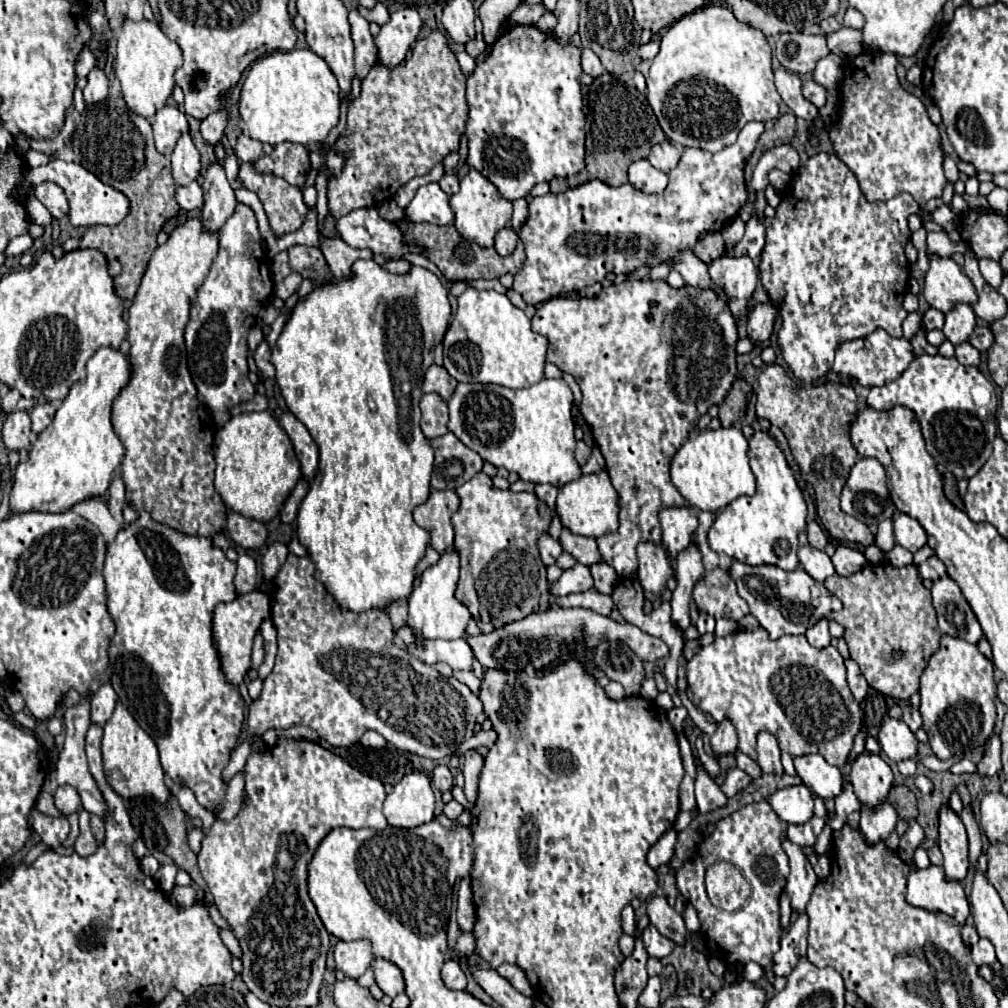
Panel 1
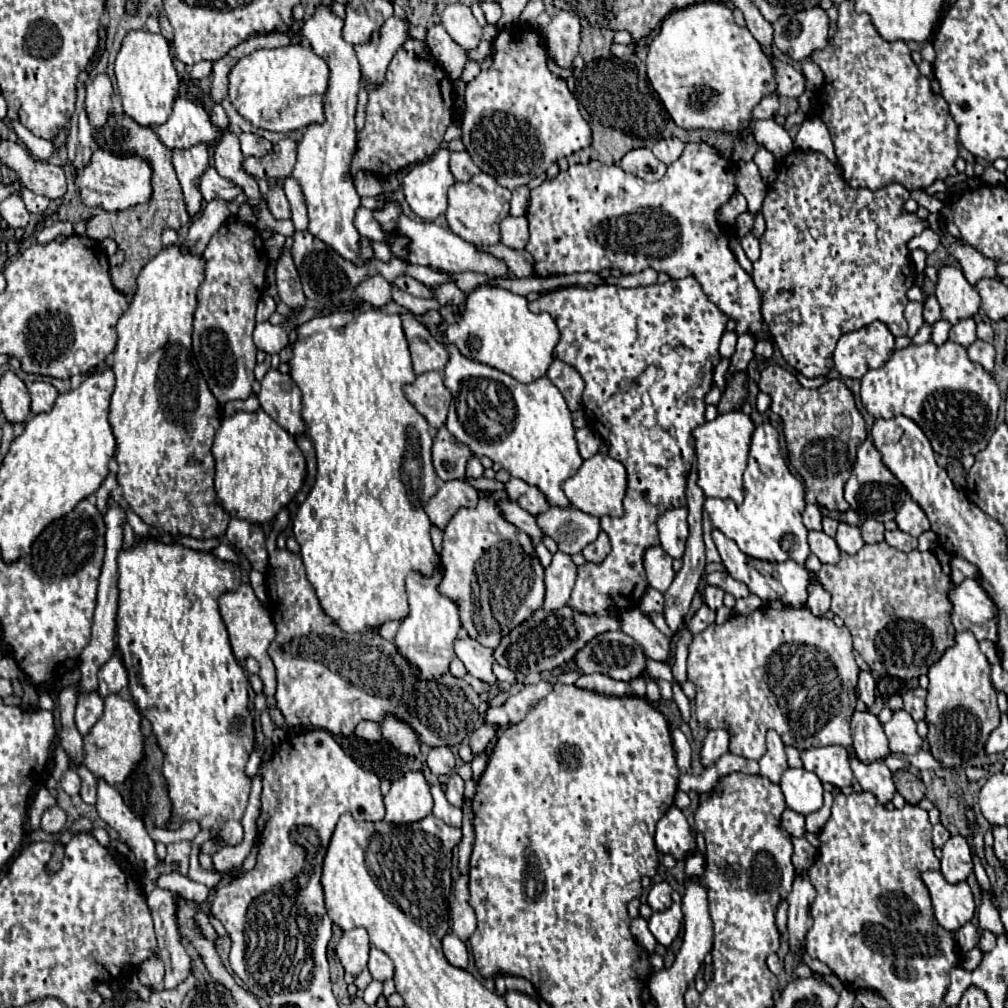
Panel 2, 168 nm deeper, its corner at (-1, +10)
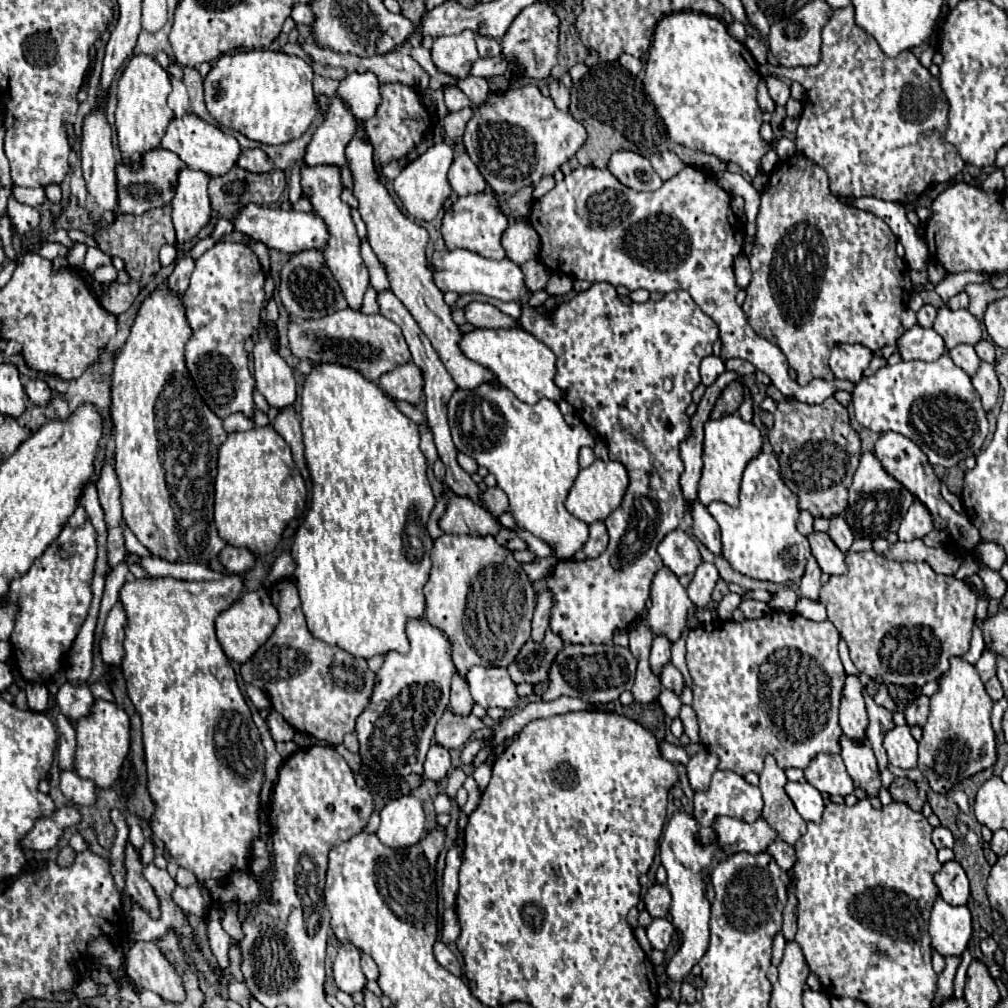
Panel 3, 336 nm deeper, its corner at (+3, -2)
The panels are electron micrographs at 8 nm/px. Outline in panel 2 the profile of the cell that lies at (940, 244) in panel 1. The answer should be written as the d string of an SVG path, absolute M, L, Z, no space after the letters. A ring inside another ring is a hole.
M925 228L917 238L911 238L909 240L909 250L919 248L919 250L923 250L927 254L935 252L937 246L939 246L939 238L937 238L937 234L931 228Z

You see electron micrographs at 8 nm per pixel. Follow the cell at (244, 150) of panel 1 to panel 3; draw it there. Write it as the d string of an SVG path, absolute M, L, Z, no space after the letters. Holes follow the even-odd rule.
M253 148L253 150L243 150L239 162L237 162L243 170L249 170L249 172L255 172L255 174L269 174L275 170L275 164L273 160L259 148Z

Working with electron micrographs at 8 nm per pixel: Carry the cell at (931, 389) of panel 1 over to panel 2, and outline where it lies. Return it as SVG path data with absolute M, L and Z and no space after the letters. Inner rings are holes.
M925 342L921 346L909 346L897 350L893 358L877 368L869 370L861 378L861 402L869 414L875 418L893 418L893 416L907 416L915 420L915 424L925 432L933 450L947 458L961 460L963 456L975 456L977 452L985 450L989 438L993 436L995 422L997 422L997 408L1001 402L999 386L995 378L981 366L969 360L967 350L961 344L945 342L943 346L935 346L933 342Z

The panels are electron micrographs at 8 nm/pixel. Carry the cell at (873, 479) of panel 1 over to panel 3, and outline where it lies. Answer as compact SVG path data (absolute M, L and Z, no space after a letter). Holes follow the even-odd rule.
M863 452L859 468L853 476L853 484L849 488L849 506L845 510L845 520L855 538L887 538L887 534L897 532L899 522L907 514L913 500L915 496L885 472L883 464L873 452Z

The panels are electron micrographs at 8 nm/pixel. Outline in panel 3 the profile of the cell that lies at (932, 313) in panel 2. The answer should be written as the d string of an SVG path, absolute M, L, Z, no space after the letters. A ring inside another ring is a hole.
M929 304L921 306L921 310L917 312L917 320L919 320L919 324L925 326L925 328L931 328L931 326L933 326L935 316L937 316L937 308L935 308L935 306L929 306Z

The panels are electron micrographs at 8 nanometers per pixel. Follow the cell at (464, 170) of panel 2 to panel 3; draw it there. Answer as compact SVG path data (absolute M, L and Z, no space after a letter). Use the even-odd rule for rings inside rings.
M467 154L455 156L455 160L449 168L449 184L457 196L483 192L487 186L479 168L475 166L475 162Z

